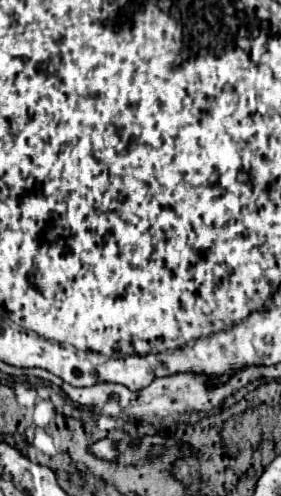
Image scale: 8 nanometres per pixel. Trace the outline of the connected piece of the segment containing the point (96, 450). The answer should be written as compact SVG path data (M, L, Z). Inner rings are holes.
M98 439L98 441L90 443L90 445L88 445L88 451L90 451L92 455L104 459L104 461L110 461L110 463L116 461L116 459L118 459L118 453L120 453L118 443L114 443L114 441L110 441L110 439Z

